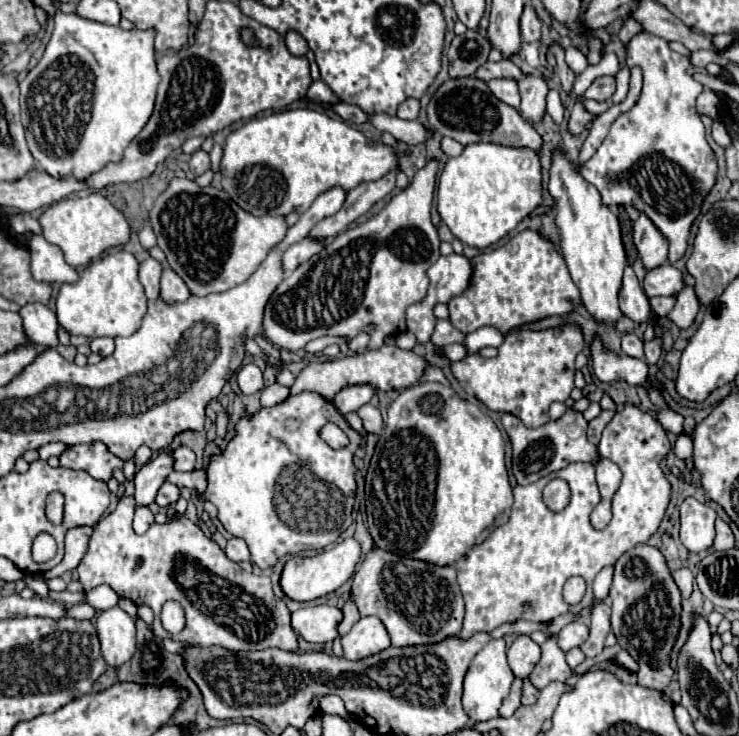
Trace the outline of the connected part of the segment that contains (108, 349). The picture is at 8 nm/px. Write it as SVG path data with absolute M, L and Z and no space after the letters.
M93 338L91 340L91 352L97 352L101 356L109 356L113 352L113 338Z

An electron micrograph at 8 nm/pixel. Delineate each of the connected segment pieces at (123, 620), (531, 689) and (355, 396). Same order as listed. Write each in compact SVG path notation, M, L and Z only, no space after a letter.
M119 606L105 610L97 616L97 632L101 652L111 668L123 666L135 654L135 622Z
M523 678L523 694L521 694L521 702L527 706L527 704L535 704L539 698L539 690L531 684L529 678Z
M367 384L347 386L347 388L343 388L343 392L339 392L335 396L333 404L341 414L347 414L347 412L353 412L353 410L361 408L363 404L367 404L373 394L375 394L375 388L371 388Z

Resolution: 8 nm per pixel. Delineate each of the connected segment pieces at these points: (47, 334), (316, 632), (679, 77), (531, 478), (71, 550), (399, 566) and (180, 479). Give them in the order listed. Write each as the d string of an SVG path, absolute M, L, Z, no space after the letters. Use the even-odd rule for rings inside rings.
M25 304L19 310L23 318L23 330L29 342L47 344L55 348L57 342L57 320L45 304Z
M309 606L295 610L291 614L291 626L293 630L303 636L307 642L317 642L317 644L327 644L337 638L337 624L341 622L343 614L335 606Z
M649 32L635 34L627 46L627 66L639 66L643 70L641 96L629 112L621 114L613 122L605 142L581 168L583 178L599 188L607 206L631 204L657 226L657 230L669 242L669 264L685 256L689 244L689 230L701 214L703 200L717 182L717 160L705 140L705 126L701 122L701 116L695 110L695 98L701 94L703 84L695 82L687 74L689 63L688 58L679 56L669 48L667 40Z
M567 410L559 420L551 420L545 426L539 428L525 428L523 422L517 416L503 414L501 418L505 432L513 444L513 474L517 478L517 484L525 486L531 482L537 482L539 478L557 472L573 462L593 462L599 458L599 450L595 444L591 444L585 436L587 420L581 412Z
M79 526L79 528L73 528L71 532L67 532L65 558L53 570L49 570L45 574L45 578L55 578L55 576L61 576L65 570L77 568L77 564L81 562L81 558L87 552L87 544L91 540L91 534L93 534L93 528L89 528L89 526Z
M375 548L355 572L351 594L361 616L379 616L383 620L393 646L431 644L461 632L465 604L453 564L437 566Z
M171 472L169 474L169 482L173 482L173 484L179 484L181 488L183 486L189 486L189 488L205 488L205 476L203 476L203 484L195 484L195 482L199 482L199 476L203 476L201 472Z

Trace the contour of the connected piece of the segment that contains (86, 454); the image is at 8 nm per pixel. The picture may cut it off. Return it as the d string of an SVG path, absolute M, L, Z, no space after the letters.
M103 442L67 446L65 452L59 456L59 460L63 468L85 470L93 478L103 482L107 482L113 476L115 468L123 468L123 460L111 454Z

